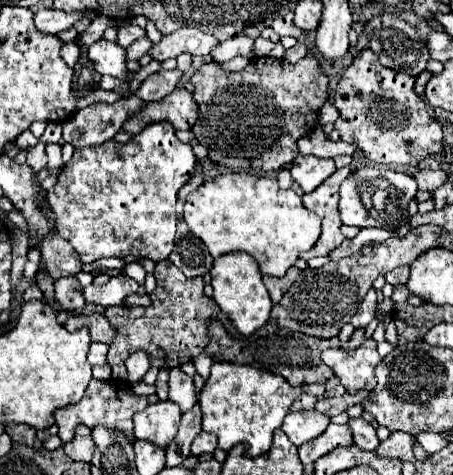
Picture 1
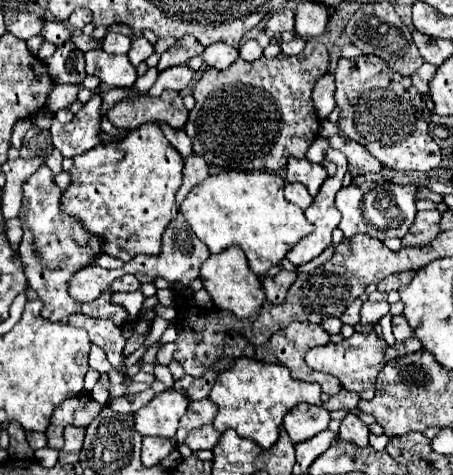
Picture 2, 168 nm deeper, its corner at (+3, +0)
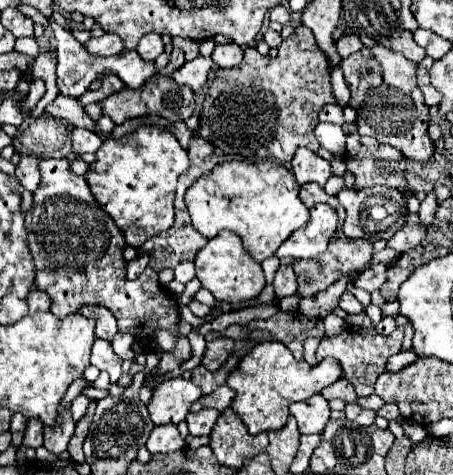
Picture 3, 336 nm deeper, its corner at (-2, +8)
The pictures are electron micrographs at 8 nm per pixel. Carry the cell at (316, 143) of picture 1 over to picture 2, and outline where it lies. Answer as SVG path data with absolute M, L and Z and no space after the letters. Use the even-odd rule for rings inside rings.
M334 134L330 138L330 146L334 150L344 152L344 156L348 158L348 172L352 176L360 176L366 172L380 172L380 168L382 168L382 164L362 144L356 144L354 140L340 138L338 134Z

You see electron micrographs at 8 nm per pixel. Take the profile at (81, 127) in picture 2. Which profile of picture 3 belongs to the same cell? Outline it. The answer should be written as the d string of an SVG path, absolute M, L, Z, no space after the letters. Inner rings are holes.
M75 130L71 138L73 138L73 152L77 152L77 154L97 152L103 144L95 132L87 132L87 130Z

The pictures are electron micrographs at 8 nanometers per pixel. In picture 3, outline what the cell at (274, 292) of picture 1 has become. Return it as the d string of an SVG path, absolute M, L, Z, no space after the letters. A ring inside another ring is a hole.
M283 264L279 266L279 270L275 274L273 288L275 288L277 298L293 296L297 292L297 278L295 278L295 272L293 272L291 266L283 266Z

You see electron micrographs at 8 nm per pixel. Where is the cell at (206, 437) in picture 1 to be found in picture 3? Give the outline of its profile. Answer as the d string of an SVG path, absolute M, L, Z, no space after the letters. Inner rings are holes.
M203 408L199 412L189 412L185 422L187 422L189 432L193 436L203 436L203 434L211 434L211 430L213 430L213 426L217 422L217 416L219 416L217 410L211 410L211 408L205 410Z

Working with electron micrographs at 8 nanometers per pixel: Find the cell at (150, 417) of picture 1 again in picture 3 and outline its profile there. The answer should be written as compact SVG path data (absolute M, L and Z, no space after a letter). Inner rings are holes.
M169 378L169 380L165 380L165 382L161 382L159 386L153 388L153 398L147 404L147 408L149 408L153 424L157 424L157 426L161 426L161 424L179 424L181 420L185 420L191 404L199 398L201 398L201 388L195 386L191 380Z

